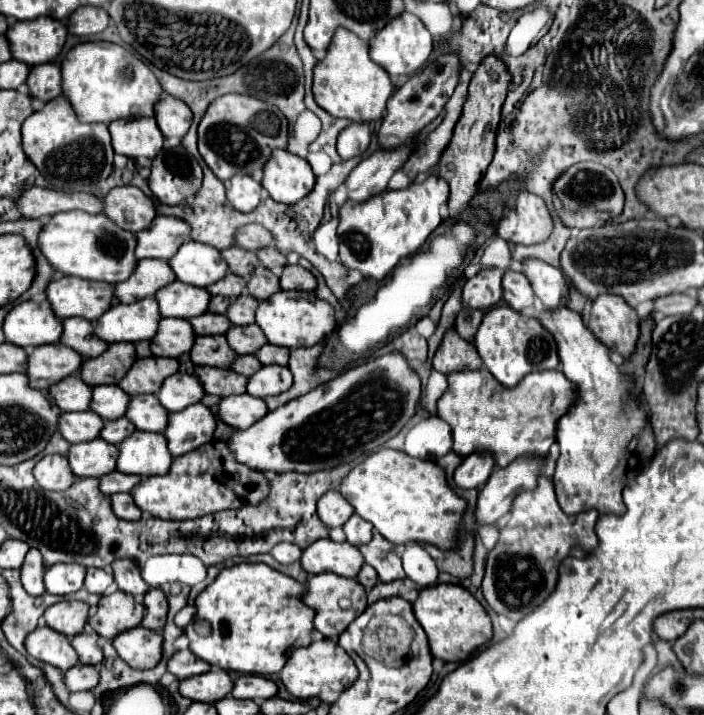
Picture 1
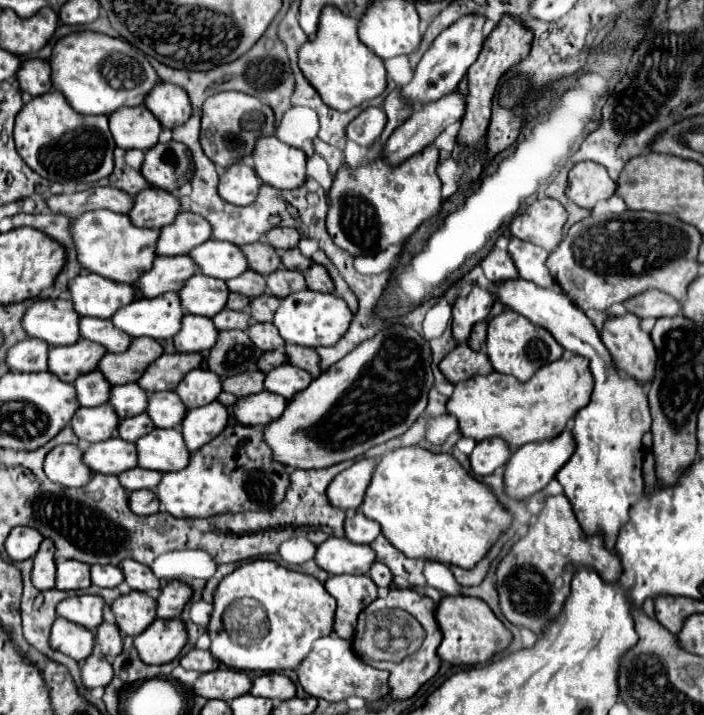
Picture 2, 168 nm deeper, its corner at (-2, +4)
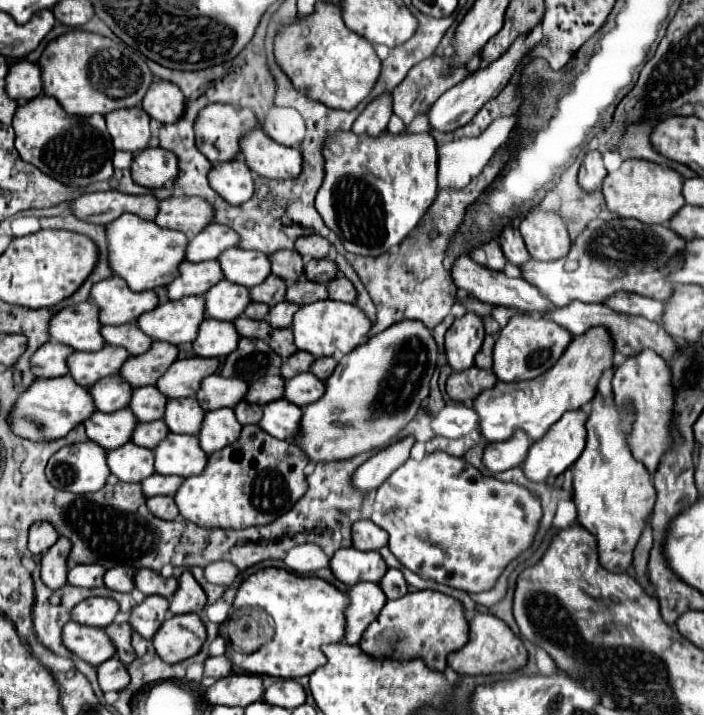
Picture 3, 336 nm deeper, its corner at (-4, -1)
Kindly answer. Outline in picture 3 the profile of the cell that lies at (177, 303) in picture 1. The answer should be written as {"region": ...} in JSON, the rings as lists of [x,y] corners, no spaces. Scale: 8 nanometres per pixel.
{"region":[[[227,279],[219,281],[205,297],[205,313],[219,321],[233,321],[237,319],[245,307],[251,303],[249,289]]]}

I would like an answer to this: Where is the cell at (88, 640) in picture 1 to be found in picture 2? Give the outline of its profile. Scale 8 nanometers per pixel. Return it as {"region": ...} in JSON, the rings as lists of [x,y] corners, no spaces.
{"region":[[[103,622],[97,628],[97,634],[95,634],[95,650],[101,652],[107,658],[113,658],[115,654],[121,652],[121,632],[119,632],[119,628],[115,628],[115,624]]]}

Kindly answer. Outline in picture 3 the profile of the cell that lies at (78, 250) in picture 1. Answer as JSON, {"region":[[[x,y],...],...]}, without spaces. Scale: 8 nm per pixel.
{"region":[[[125,213],[117,221],[113,221],[107,227],[107,239],[111,267],[115,275],[121,275],[133,291],[169,285],[179,273],[179,265],[185,261],[185,249],[189,243],[185,233],[159,227],[155,221],[141,219],[133,213]]]}

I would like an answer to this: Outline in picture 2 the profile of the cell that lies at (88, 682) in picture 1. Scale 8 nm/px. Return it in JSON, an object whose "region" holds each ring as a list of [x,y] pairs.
{"region":[[[93,652],[83,664],[81,664],[81,678],[87,688],[97,688],[97,686],[107,686],[111,682],[113,668],[111,662],[105,656],[99,656]]]}

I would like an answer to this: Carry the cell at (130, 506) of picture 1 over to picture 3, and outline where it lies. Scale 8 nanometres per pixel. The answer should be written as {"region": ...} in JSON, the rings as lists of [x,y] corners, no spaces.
{"region":[[[149,497],[147,507],[151,509],[153,515],[157,515],[161,519],[177,519],[179,517],[179,509],[177,509],[173,497]]]}

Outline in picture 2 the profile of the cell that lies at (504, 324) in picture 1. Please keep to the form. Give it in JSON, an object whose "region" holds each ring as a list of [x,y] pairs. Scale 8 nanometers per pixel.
{"region":[[[507,310],[507,312],[501,312],[499,316],[491,318],[489,328],[487,328],[485,352],[491,360],[493,370],[497,370],[501,374],[511,374],[519,382],[525,382],[527,378],[531,378],[535,374],[535,370],[541,364],[559,360],[563,354],[563,348],[559,348],[559,344],[547,330],[531,324],[531,320],[527,320],[525,316],[521,316],[513,310]]]}

